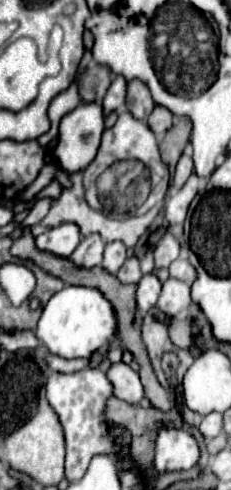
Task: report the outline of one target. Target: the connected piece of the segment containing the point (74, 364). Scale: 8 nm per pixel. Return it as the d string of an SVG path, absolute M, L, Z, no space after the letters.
M47 355L47 363L57 373L77 373L77 371L87 367L89 359L71 359L71 361L67 361L67 359L61 359L57 355Z

